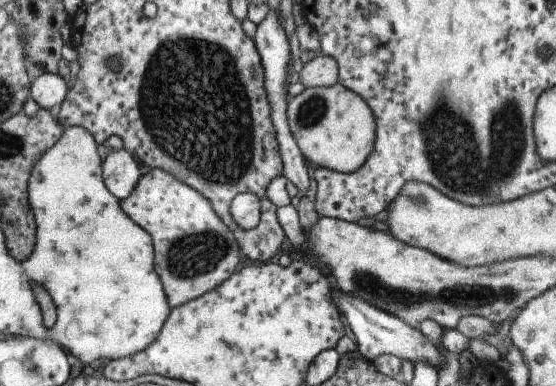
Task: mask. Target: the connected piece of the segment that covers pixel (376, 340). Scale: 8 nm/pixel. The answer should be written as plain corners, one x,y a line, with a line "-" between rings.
333,287
331,297
333,305
346,318
346,324
356,338
356,351
366,360
372,361
380,355
394,355
411,363
424,361
432,368
439,369
441,367
439,348
419,330
409,327
403,320
377,309
375,306
370,306
367,302
362,302
355,295
342,293
337,287

